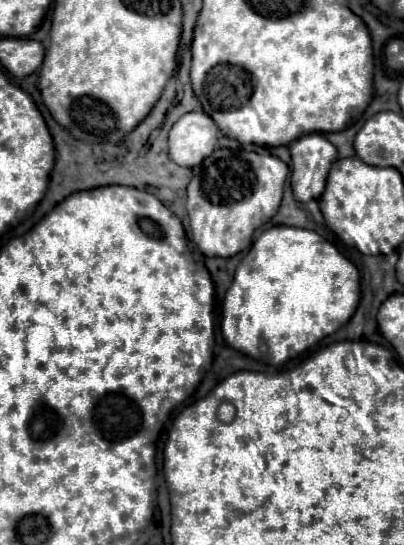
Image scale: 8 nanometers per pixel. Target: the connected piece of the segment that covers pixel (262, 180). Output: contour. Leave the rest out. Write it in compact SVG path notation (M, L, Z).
M219 148L199 166L187 186L187 212L195 246L205 256L229 258L251 246L253 232L269 222L281 204L289 166L277 156Z

